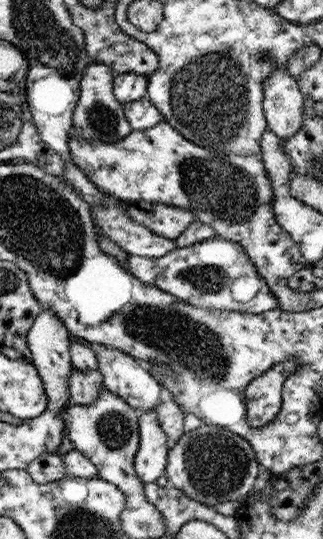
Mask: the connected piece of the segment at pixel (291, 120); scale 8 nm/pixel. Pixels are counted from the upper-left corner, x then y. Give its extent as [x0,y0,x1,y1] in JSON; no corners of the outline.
[263,67,306,138]

